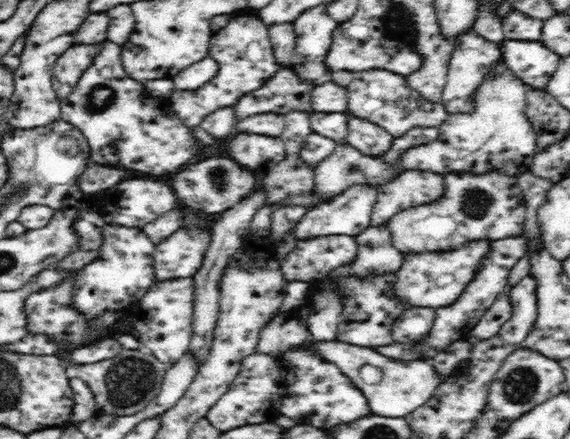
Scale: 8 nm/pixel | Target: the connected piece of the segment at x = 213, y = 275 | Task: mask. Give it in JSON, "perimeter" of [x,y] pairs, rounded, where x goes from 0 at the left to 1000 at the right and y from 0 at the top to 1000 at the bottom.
{"perimeter":[[[461,435],[444,440],[440,449],[426,453],[423,462],[416,462],[412,472],[405,472],[402,481],[391,481],[374,499],[374,517],[370,517],[370,544],[365,558],[367,567],[356,583],[353,608],[339,624],[337,638],[340,645],[340,711],[337,718],[337,759],[333,809],[340,809],[351,822],[351,836],[356,831],[356,820],[363,818],[370,786],[374,781],[375,745],[379,743],[381,713],[384,713],[384,640],[402,604],[402,590],[419,563],[425,560],[428,535],[432,533],[437,510],[447,490],[447,481],[458,476],[465,467],[465,444]]]}

